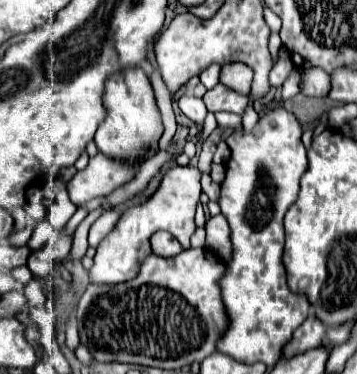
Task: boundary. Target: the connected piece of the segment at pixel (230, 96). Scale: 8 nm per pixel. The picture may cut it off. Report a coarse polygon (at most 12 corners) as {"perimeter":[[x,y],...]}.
{"perimeter":[[223,84],[205,92],[209,112],[243,114],[245,96]]}

